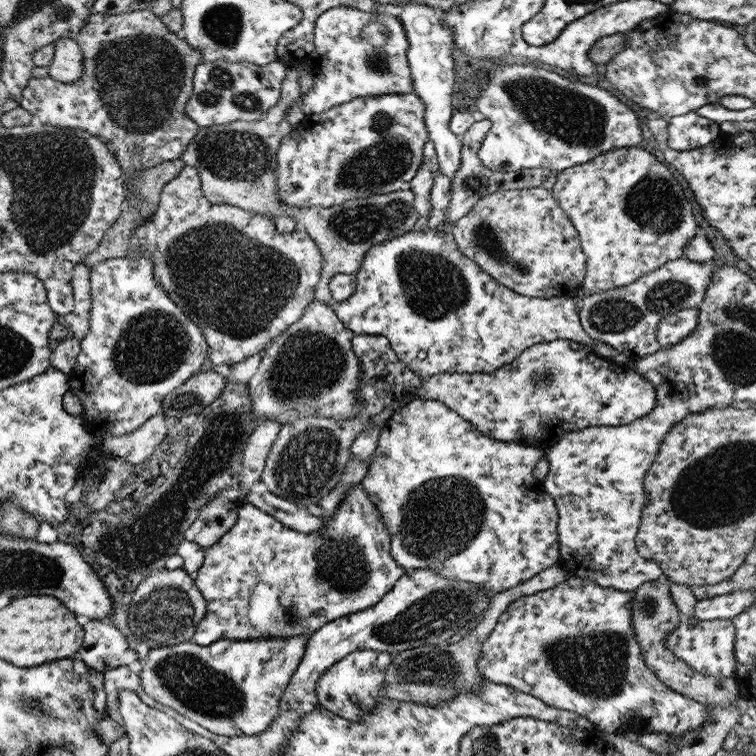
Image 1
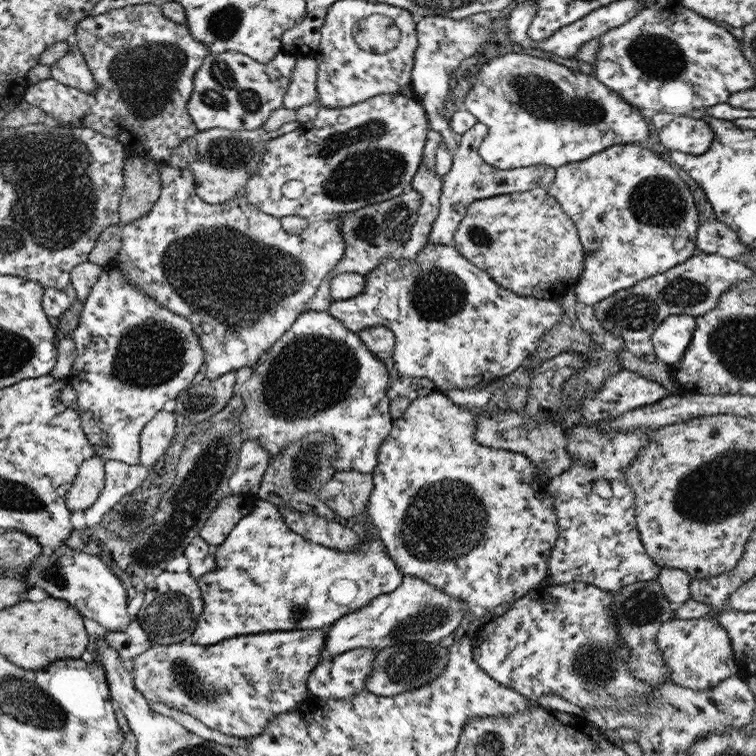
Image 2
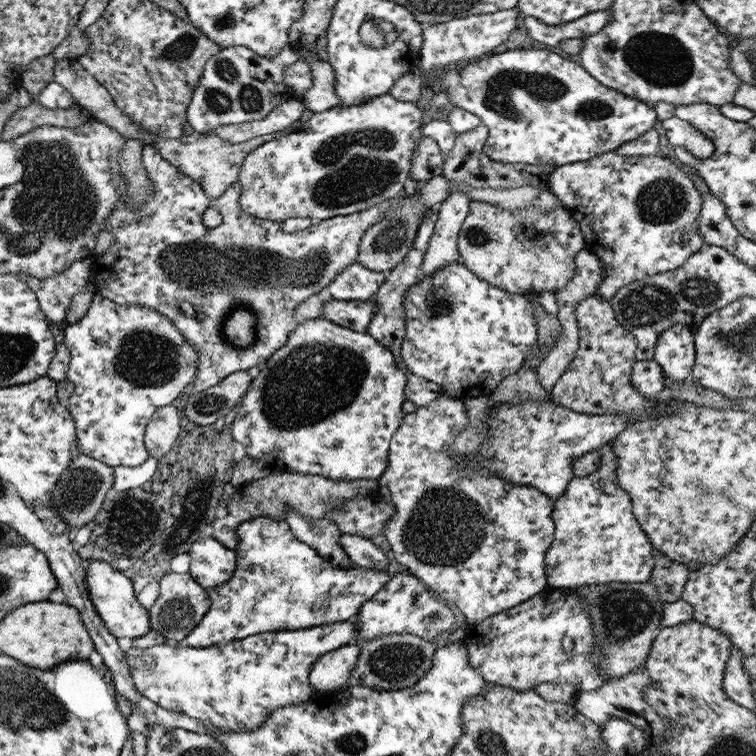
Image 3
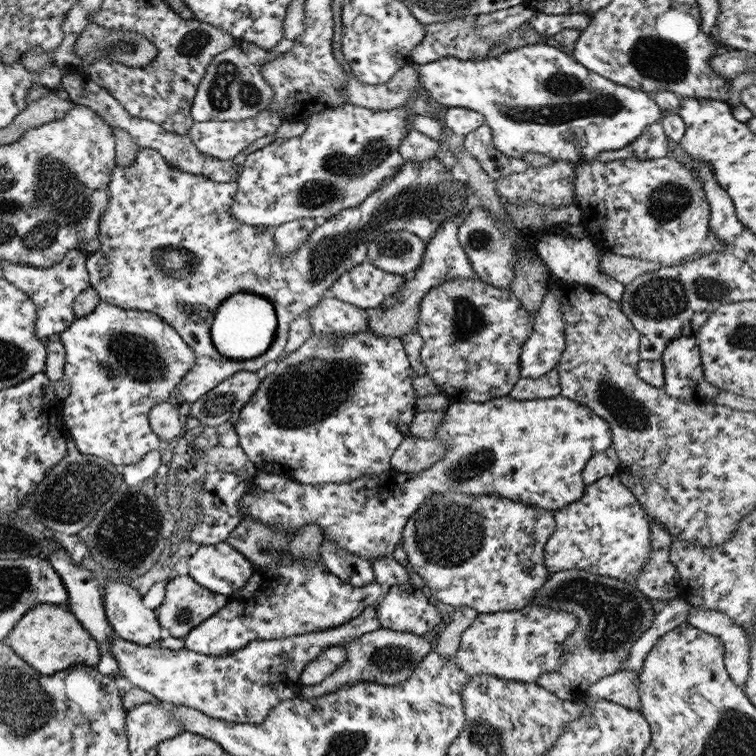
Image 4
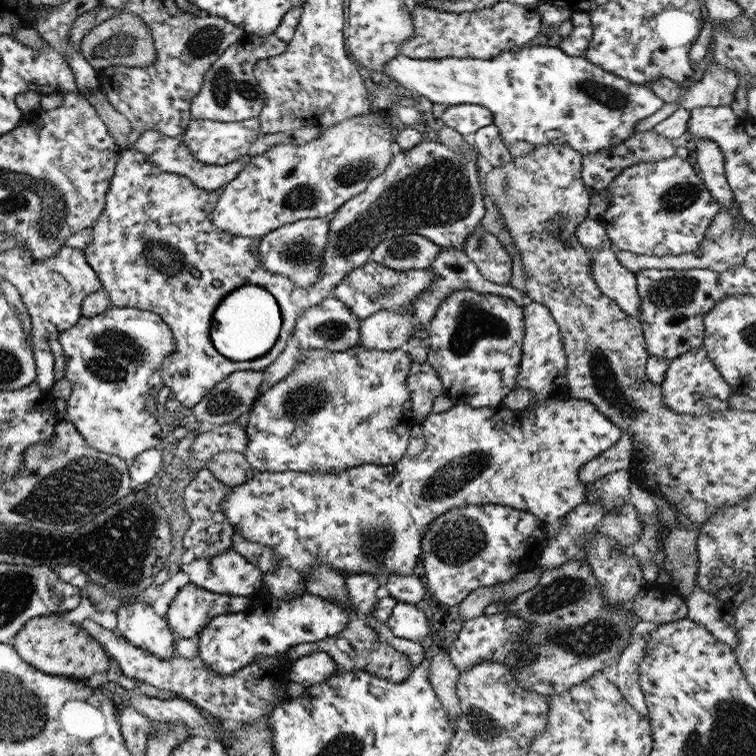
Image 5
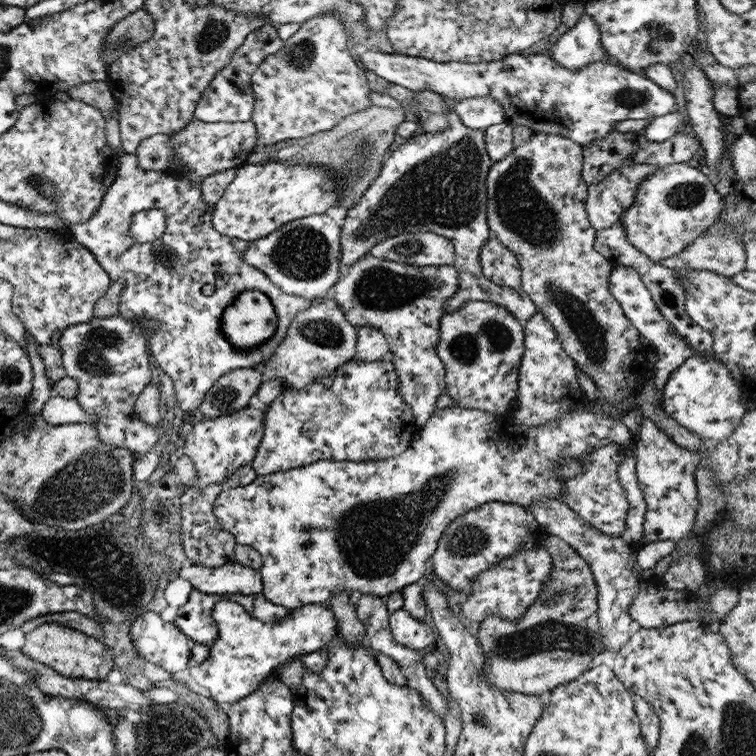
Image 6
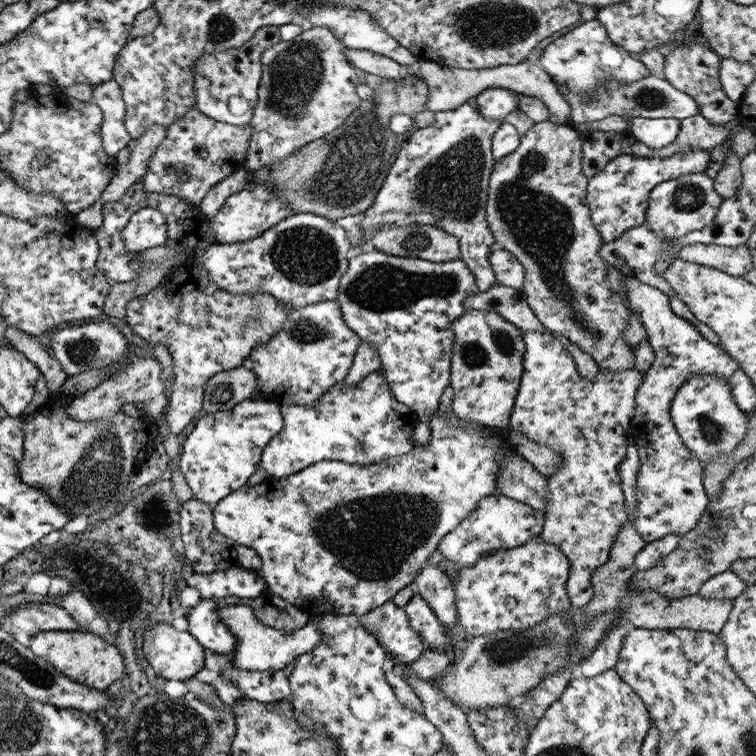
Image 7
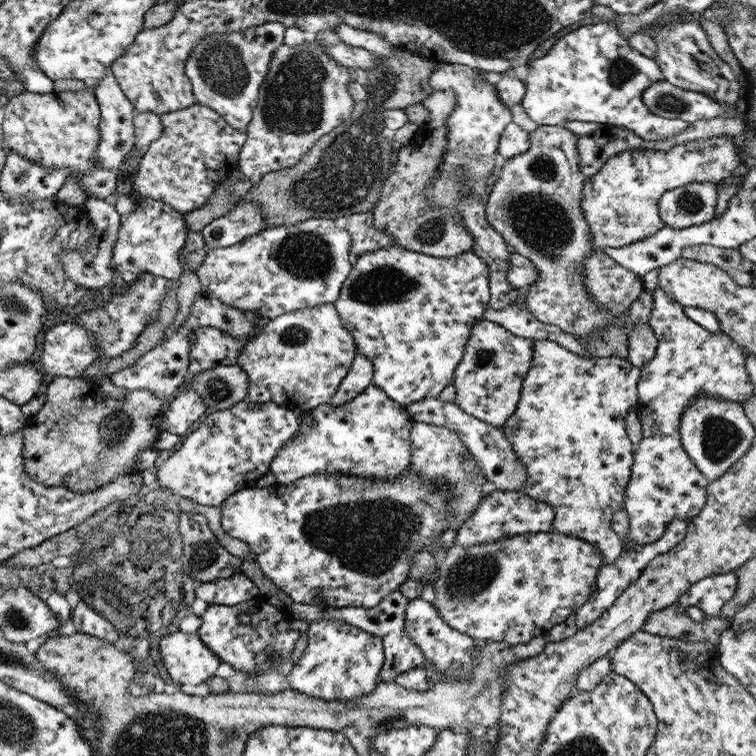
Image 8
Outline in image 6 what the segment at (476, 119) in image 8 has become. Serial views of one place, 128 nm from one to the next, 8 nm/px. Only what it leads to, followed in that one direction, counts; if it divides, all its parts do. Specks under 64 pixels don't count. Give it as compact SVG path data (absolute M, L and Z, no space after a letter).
M455 111L444 113L447 127L441 131L413 135L395 151L389 152L382 170L374 182L361 194L359 202L346 212L345 224L339 228L339 274L357 259L369 252L379 241L401 233L432 232L439 234L453 245L453 266L467 270L469 274L481 276L479 250L491 235L486 224L486 175L493 162L488 158L483 143L483 129L468 129L457 118Z

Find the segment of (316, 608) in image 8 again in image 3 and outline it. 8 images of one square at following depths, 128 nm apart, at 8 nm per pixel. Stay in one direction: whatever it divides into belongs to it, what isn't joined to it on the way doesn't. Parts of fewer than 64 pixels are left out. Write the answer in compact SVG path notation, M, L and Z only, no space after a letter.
M402 572L394 573L381 590L358 607L355 621L360 630L350 644L360 646L363 642L389 634L411 634L429 641L442 632L451 631L454 618L443 602L433 598L432 591L426 584L413 575Z

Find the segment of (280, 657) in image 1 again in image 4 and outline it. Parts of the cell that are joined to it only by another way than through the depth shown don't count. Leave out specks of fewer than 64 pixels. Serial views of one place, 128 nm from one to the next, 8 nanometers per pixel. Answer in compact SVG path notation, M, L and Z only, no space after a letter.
M375 602L363 608L359 616L343 623L342 626L321 632L279 638L278 640L267 641L258 639L254 642L249 642L243 649L236 650L233 655L228 655L227 657L207 657L185 648L171 650L157 646L140 646L126 642L114 634L108 640L107 652L115 659L117 669L119 669L118 672L121 673L120 676L126 685L149 692L149 694L159 699L160 703L167 702L172 706L187 706L208 717L222 721L255 725L263 722L269 711L279 702L300 696L300 688L302 686L299 681L299 673L323 649L342 645L345 642L350 642L353 638L358 638L361 634L367 634L379 628L377 603Z

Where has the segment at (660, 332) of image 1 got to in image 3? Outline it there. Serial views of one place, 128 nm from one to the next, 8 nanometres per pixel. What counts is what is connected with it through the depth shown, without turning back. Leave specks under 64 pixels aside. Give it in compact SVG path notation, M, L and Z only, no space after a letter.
M675 325L659 334L653 360L662 368L662 374L669 382L683 384L691 378L695 353L692 330Z

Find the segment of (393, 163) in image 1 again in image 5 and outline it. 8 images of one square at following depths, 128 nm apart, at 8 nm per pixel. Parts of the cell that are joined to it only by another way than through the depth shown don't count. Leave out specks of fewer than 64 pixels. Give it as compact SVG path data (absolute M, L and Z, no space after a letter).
M359 114L335 122L327 128L319 127L319 138L305 142L303 146L276 145L265 153L250 159L249 164L236 178L222 188L211 214L211 225L223 232L261 238L267 232L305 218L324 218L335 213L344 202L363 192L366 185L383 172L391 158L399 152L396 141L391 140L391 128L398 123L391 114Z

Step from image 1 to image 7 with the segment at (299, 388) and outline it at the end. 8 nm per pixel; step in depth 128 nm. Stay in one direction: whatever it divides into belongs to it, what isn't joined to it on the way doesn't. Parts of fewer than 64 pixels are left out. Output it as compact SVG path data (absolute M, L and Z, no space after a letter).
M380 369L373 370L357 384L349 384L349 386L343 386L343 382L333 384L313 403L303 404L303 406L279 404L279 413L283 418L283 428L263 446L259 458L259 468L263 469L269 477L276 479L295 474L315 462L325 460L365 466L379 464L387 458L407 454L414 446L412 431L419 421L415 413L391 396Z

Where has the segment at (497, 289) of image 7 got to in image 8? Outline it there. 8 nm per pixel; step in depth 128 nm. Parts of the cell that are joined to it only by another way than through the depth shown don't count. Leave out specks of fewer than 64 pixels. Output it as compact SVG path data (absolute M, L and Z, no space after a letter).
M515 302L514 306L505 306L501 310L488 307L483 310L481 318L502 326L515 336L532 341L535 339L549 340L581 357L591 357L591 354L579 344L579 340L573 335L559 330L556 326L539 322L524 304Z

